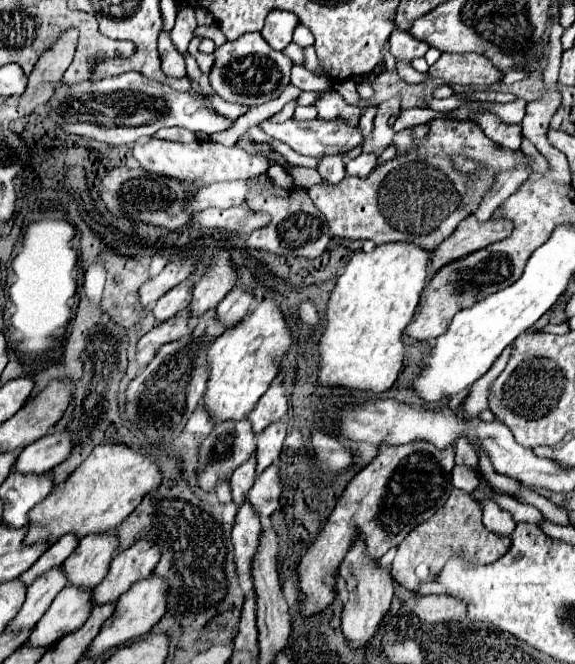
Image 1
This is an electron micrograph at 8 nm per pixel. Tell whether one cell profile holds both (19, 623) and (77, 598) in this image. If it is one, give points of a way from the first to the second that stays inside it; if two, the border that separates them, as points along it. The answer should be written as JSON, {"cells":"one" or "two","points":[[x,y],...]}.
{"cells":"two","points":[[33,629],[35,624],[44,616],[47,608],[50,608],[54,599],[69,584]]}

